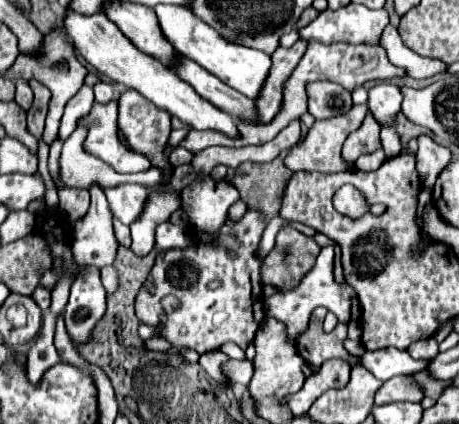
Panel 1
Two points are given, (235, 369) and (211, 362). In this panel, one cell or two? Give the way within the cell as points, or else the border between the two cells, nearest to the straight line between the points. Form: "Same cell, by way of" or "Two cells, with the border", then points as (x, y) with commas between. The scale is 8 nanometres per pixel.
Two cells, with the border (227, 383), (227, 378), (224, 377), (224, 374), (221, 370), (221, 366), (230, 359)

